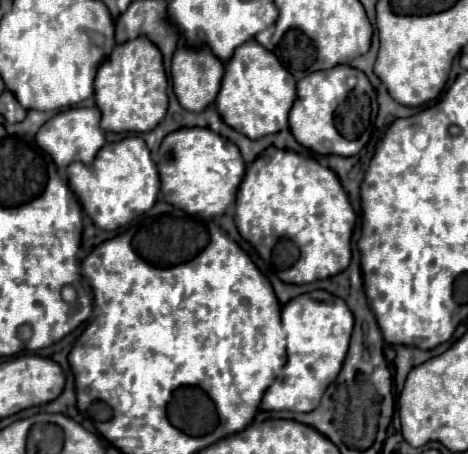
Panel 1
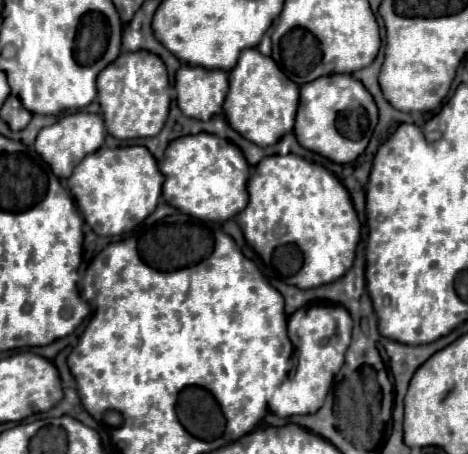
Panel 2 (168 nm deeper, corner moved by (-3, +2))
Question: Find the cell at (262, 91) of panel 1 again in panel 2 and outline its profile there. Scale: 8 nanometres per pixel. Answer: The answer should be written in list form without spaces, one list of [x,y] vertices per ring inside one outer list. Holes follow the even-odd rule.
[[[246,48],[228,76],[230,90],[224,100],[224,114],[228,124],[238,134],[258,146],[270,146],[276,144],[286,132],[292,132],[298,108],[298,86],[284,76],[270,56],[260,54],[256,48]]]

